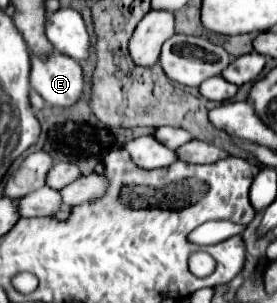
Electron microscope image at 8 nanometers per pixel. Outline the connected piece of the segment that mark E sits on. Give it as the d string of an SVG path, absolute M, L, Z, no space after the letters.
M51 51L51 57L31 57L31 87L55 107L73 105L83 91L83 73L75 59Z

